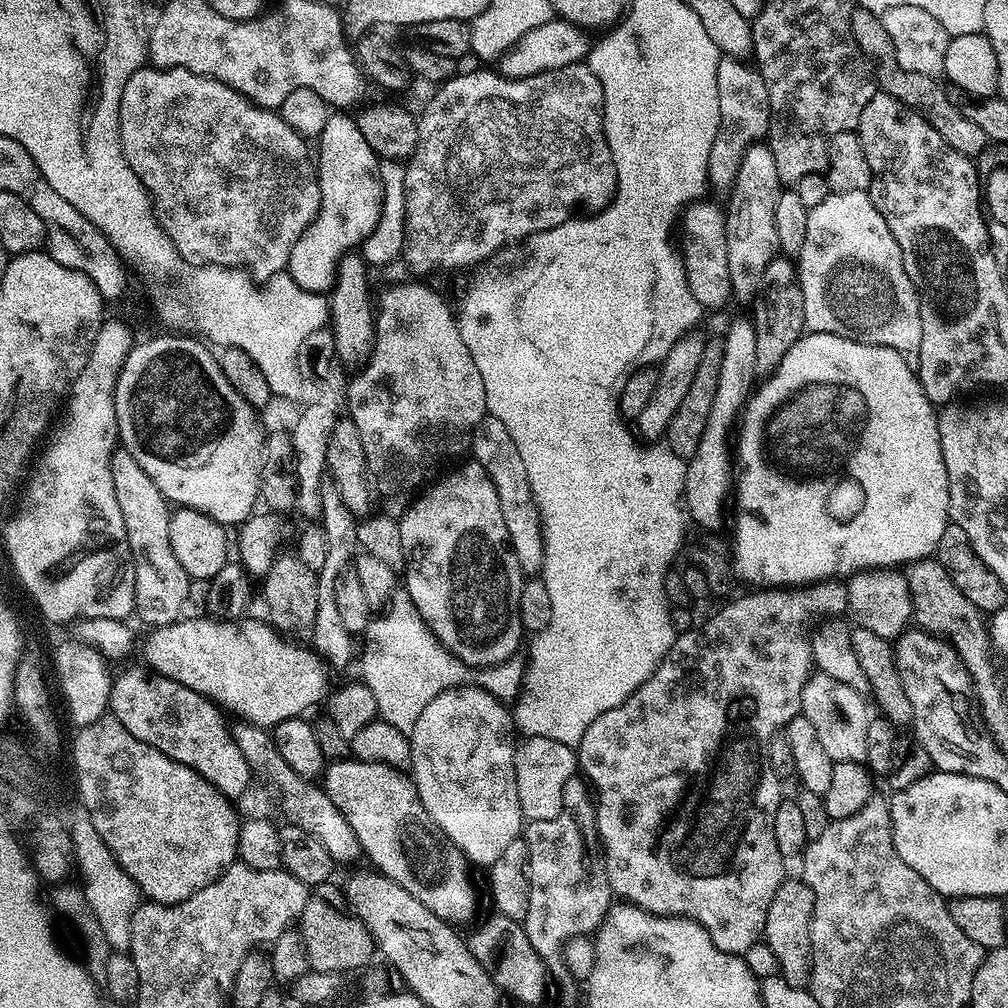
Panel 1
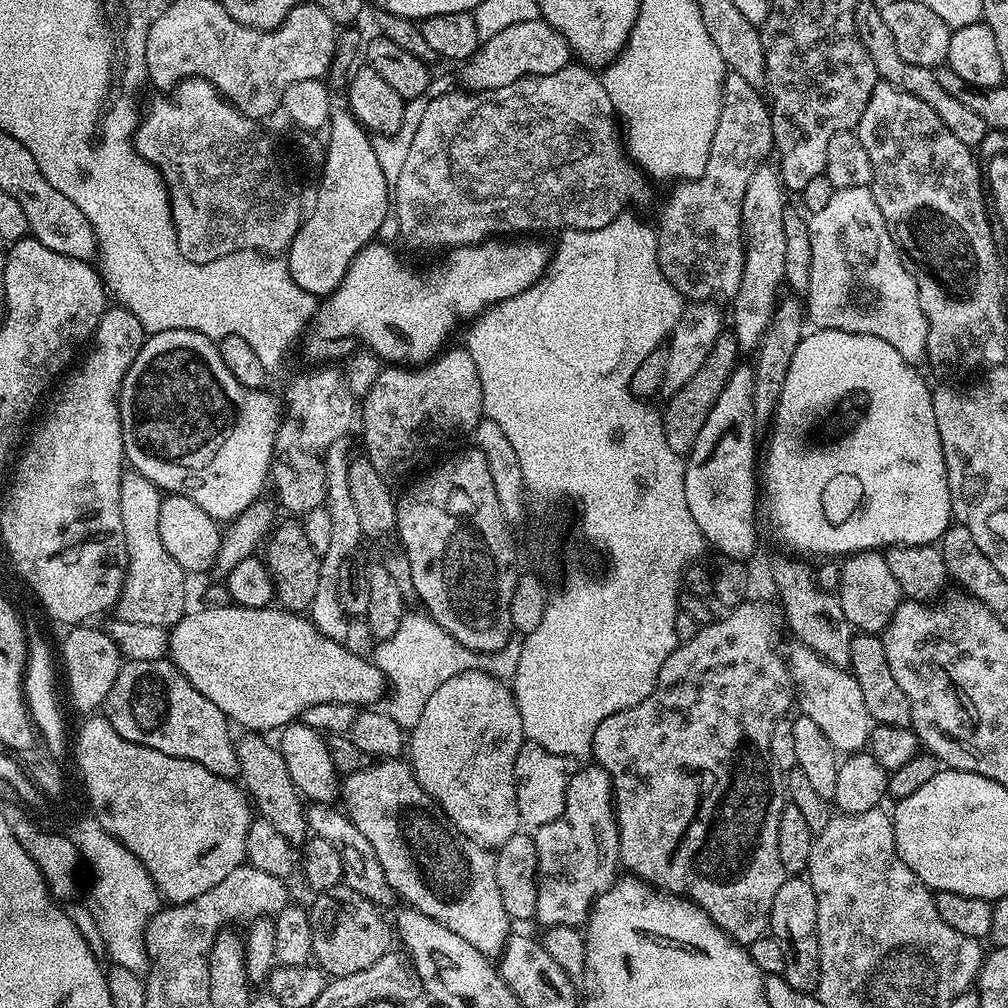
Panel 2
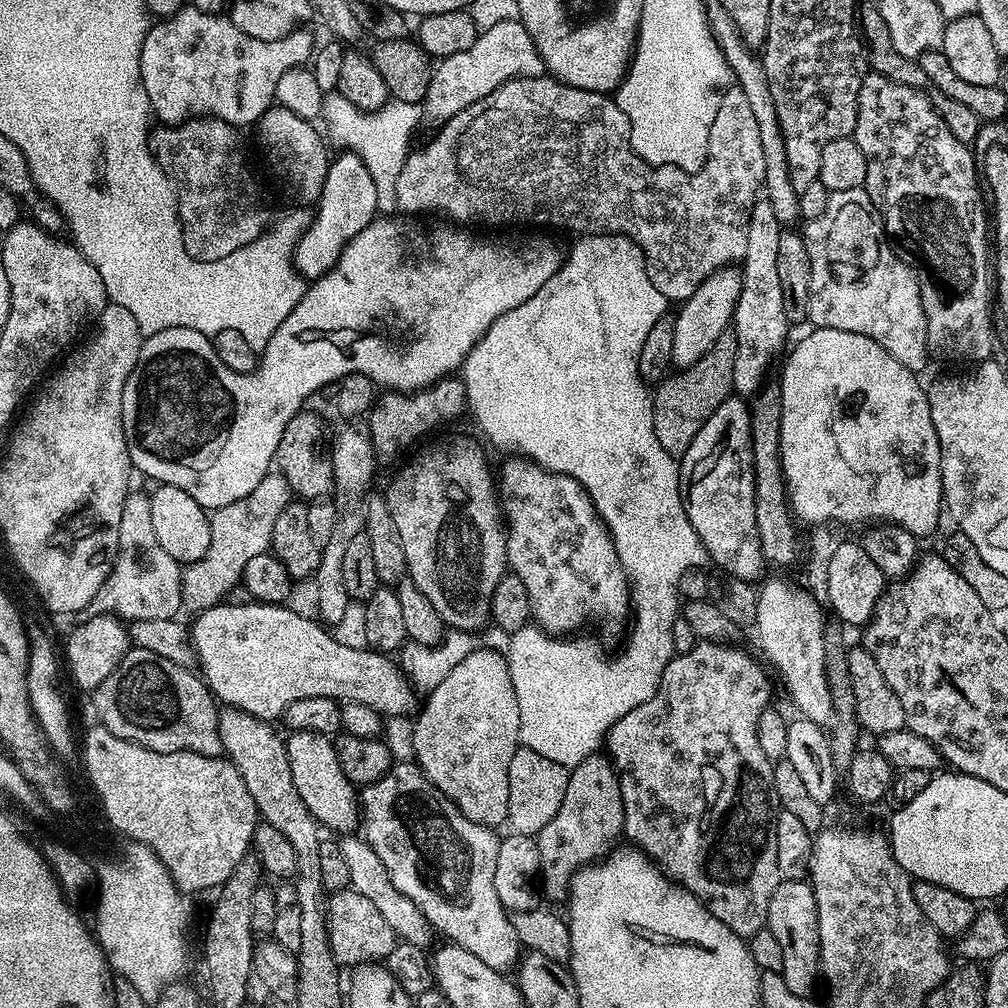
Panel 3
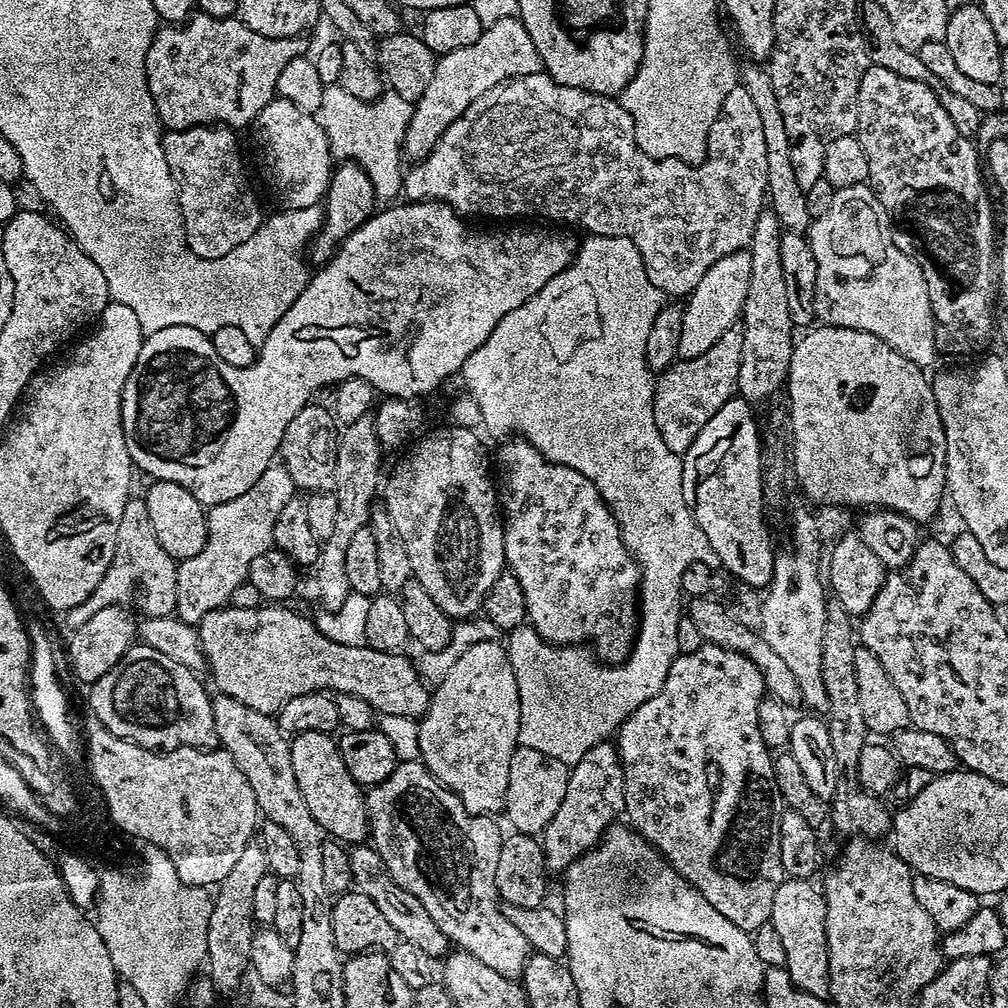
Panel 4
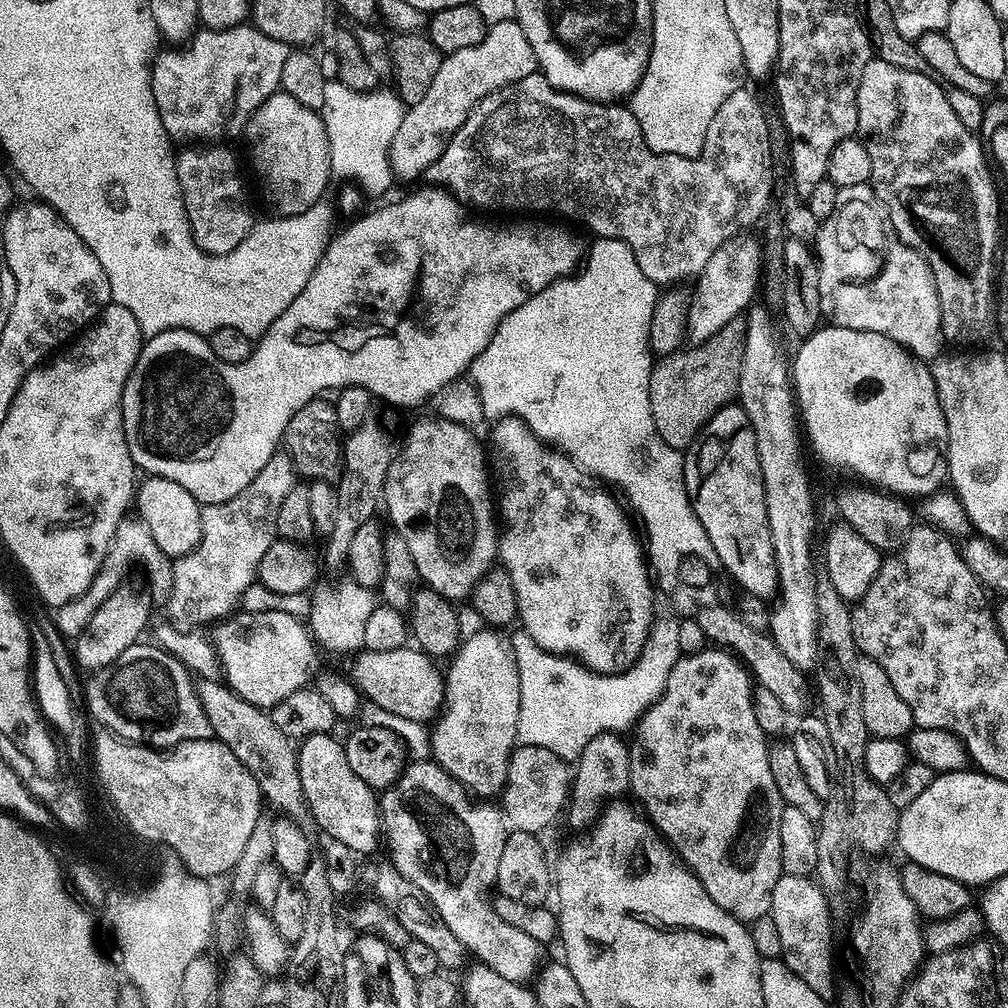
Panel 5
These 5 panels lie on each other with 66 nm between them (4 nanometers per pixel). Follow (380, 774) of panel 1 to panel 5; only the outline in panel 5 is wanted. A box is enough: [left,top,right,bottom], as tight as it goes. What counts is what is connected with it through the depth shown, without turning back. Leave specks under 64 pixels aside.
[378,758,542,985]

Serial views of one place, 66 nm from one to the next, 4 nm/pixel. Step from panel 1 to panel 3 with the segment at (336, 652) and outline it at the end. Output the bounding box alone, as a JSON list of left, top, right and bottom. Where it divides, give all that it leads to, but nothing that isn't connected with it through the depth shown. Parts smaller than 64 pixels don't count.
[314,422,378,626]

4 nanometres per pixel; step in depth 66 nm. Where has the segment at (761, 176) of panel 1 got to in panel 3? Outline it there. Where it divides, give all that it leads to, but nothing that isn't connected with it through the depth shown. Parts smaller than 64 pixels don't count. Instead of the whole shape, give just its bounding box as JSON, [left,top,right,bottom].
[730,198,790,396]

